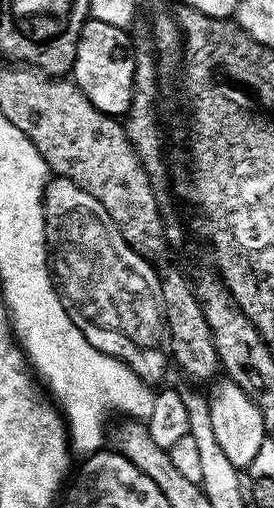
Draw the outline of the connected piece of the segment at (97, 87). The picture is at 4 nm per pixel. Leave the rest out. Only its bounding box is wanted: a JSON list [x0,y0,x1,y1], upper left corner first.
[71,17,137,118]

